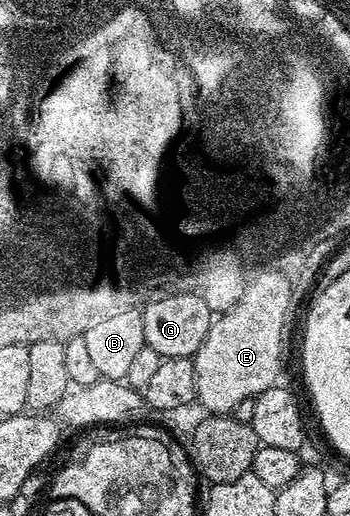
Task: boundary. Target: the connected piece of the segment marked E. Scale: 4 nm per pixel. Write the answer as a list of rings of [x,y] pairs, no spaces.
[[[263,276],[255,284],[248,281],[239,301],[212,320],[209,335],[193,358],[195,396],[208,414],[230,414],[241,399],[256,398],[280,380],[285,345],[279,342],[279,330],[286,305],[287,282],[278,276]]]

